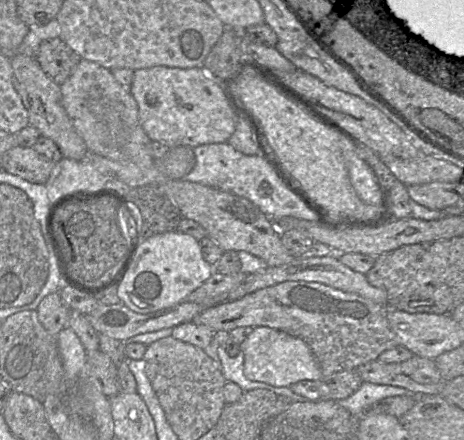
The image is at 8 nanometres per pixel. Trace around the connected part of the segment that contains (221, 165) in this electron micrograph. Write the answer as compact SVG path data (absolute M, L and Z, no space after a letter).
M227 142L199 145L194 147L193 151L195 165L182 180L201 183L244 197L256 205L274 224L282 218L324 223L320 215L309 209L282 184L272 168L258 154L245 155Z

